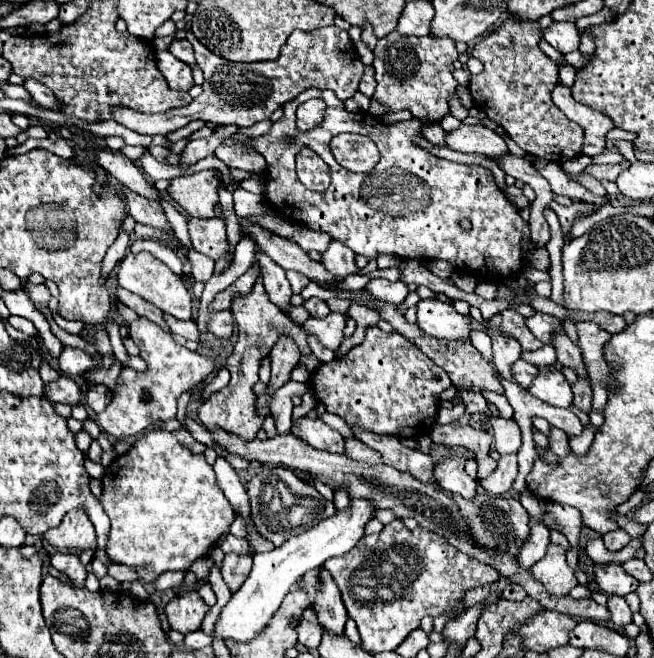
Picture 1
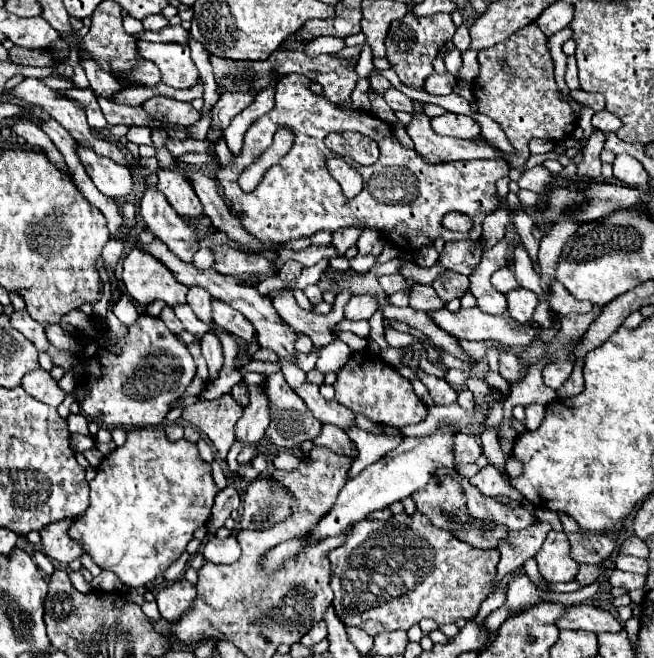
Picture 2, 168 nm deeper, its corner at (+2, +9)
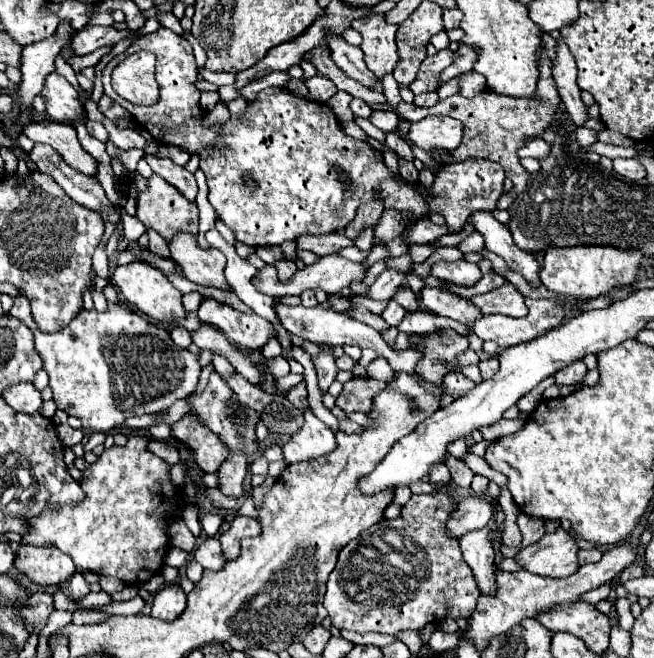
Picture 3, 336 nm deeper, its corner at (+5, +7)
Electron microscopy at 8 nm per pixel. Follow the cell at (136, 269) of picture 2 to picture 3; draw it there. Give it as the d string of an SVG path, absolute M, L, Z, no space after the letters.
M132 261L128 265L120 265L114 275L112 275L112 281L114 285L122 291L124 299L136 307L138 311L142 311L144 315L152 317L152 319L158 319L158 321L172 321L172 319L178 319L178 317L186 317L186 311L182 307L182 293L166 279L166 275L162 275L162 271L150 267L148 263L144 261Z

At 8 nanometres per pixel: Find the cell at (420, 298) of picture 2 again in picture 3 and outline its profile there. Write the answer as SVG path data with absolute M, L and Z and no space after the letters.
M424 287L420 291L420 297L424 301L426 311L434 313L434 315L444 315L450 319L456 319L464 325L474 325L474 319L478 319L478 315L482 315L472 303L468 303L466 299L460 299L452 293L446 293L442 289L434 289L434 287Z

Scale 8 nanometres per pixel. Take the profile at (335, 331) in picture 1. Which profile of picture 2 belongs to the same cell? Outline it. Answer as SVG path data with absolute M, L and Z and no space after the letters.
M363 293L361 297L351 297L351 301L345 307L345 319L369 319L377 311L377 299L369 297L369 293Z

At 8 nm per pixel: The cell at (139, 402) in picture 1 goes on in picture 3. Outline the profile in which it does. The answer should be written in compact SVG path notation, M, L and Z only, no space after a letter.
M110 285L104 289L104 295L108 299L106 313L98 313L96 309L92 309L92 311L82 309L70 321L70 325L66 325L58 333L38 331L38 327L32 319L32 313L30 313L30 303L22 295L14 299L10 315L14 319L22 321L34 333L34 347L36 347L36 353L44 361L44 371L50 377L50 387L54 391L54 401L56 401L58 409L66 411L68 415L78 417L82 421L82 427L86 427L88 431L108 433L110 429L120 427L128 417L166 411L174 401L188 397L198 383L200 365L198 365L198 359L190 351L178 347L170 339L168 329L164 329L162 325L150 323L148 319L144 319L142 315L138 315L134 311L116 307L114 305L116 291Z

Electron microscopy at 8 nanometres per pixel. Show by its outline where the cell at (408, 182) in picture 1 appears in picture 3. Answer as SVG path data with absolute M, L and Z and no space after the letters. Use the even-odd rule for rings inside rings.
M166 27L134 41L122 55L106 65L102 75L104 93L126 107L138 125L156 141L184 147L190 153L200 153L200 169L204 171L210 189L208 201L226 227L234 231L236 239L246 245L280 245L284 241L294 241L300 235L326 235L344 230L359 205L378 199L378 195L384 209L410 213L416 221L440 213L446 227L452 233L458 233L472 213L494 211L496 201L502 195L506 175L500 163L478 157L442 165L430 187L420 183L412 185L386 167L380 151L346 135L326 103L300 99L284 87L264 89L258 99L248 105L246 115L240 121L228 121L222 127L204 127L204 111L198 105L200 91L196 89L196 79L198 67L190 43ZM136 51L150 51L156 55L156 83L160 87L160 97L154 105L134 105L118 97L112 87L112 71L122 63L124 55ZM334 165L342 167L352 177L352 189L342 187L334 175ZM244 171L258 181L254 191L242 185Z

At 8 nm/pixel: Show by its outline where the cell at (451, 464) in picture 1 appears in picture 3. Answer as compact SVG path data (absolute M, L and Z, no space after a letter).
M494 529L468 531L460 539L460 549L478 579L480 591L494 591L494 579L490 579L490 571L494 571Z

